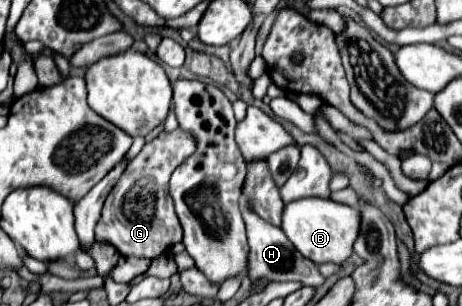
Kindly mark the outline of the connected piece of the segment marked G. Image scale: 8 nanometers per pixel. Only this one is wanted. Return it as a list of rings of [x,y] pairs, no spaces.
[[[161,132],[157,138],[147,142],[143,150],[129,162],[127,172],[123,172],[107,196],[95,228],[95,240],[113,244],[121,256],[149,260],[155,260],[173,244],[181,242],[183,232],[169,196],[169,176],[187,156],[191,156],[191,152],[195,152],[195,136],[189,132]]]

